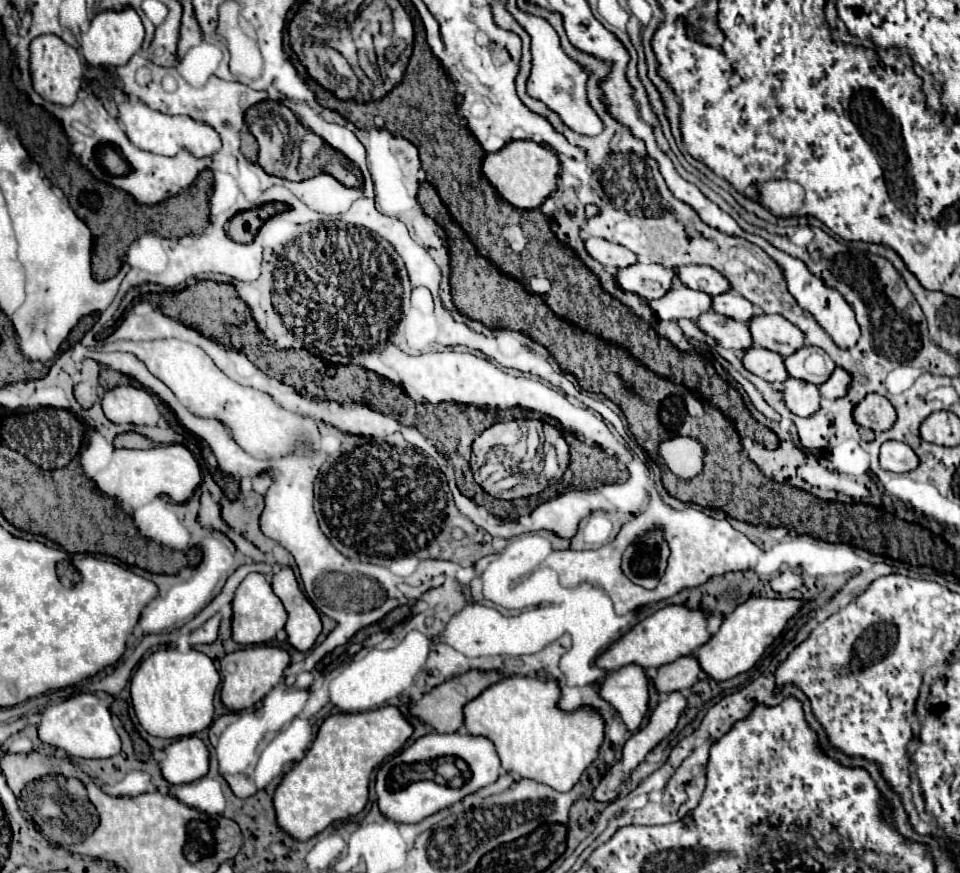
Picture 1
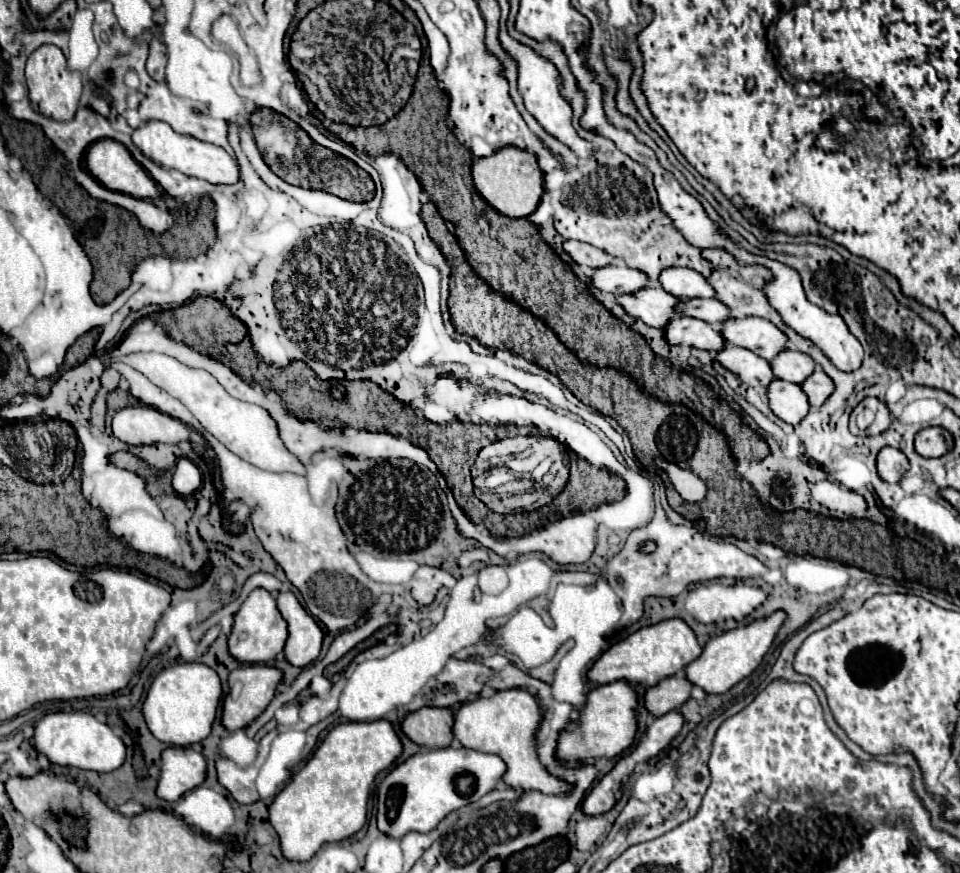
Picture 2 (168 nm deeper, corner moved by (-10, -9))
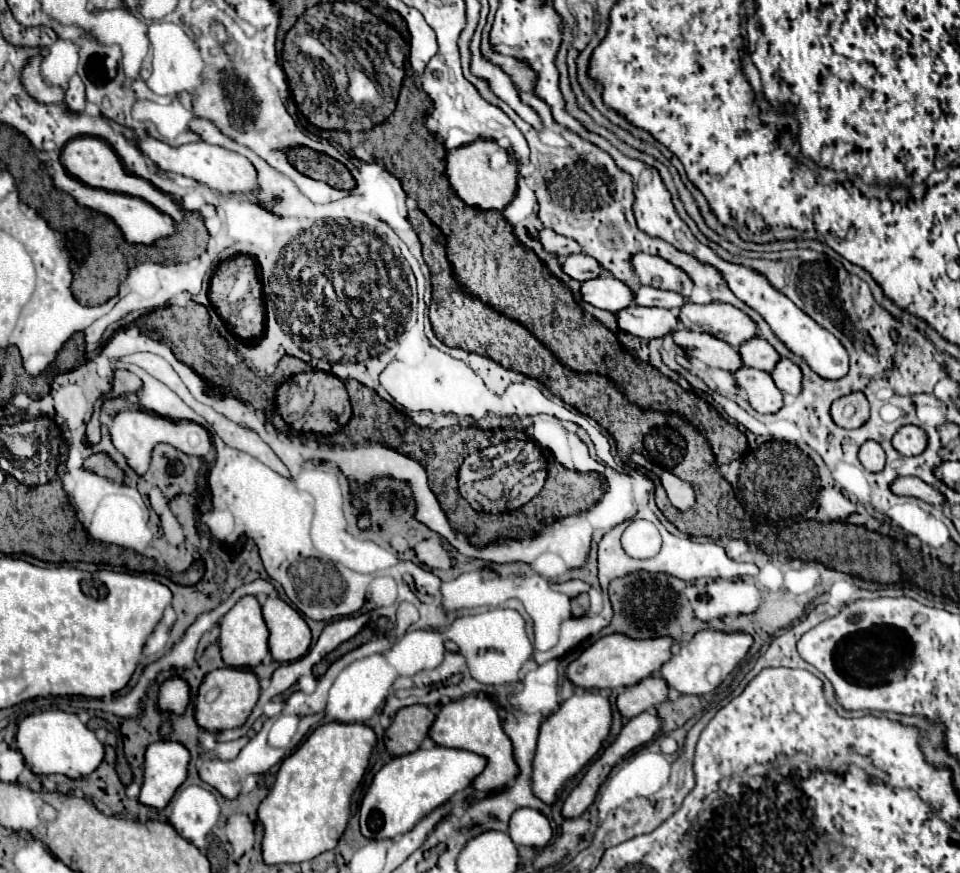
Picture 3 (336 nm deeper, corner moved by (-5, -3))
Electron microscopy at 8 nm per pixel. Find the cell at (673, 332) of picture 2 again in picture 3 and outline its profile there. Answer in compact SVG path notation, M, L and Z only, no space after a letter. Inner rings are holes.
M625 307L615 313L619 329L641 337L641 339L655 339L665 337L677 327L677 311L659 309L659 307Z

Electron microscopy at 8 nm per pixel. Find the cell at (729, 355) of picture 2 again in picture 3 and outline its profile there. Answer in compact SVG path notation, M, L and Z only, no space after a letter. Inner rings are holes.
M687 329L671 331L671 339L691 357L703 361L707 367L733 371L741 367L741 357L737 357L737 349L725 345L725 341L717 341L717 337L709 337L707 333L693 333Z

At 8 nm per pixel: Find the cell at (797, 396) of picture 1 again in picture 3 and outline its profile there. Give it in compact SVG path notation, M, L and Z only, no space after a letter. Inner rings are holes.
M741 367L731 373L735 383L747 393L749 405L757 413L775 413L783 405L781 391L773 385L773 379L769 373L761 373L759 369Z

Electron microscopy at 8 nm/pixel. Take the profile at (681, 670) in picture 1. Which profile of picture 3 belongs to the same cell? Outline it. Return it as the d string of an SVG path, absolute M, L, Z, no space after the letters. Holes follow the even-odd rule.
M645 677L637 685L625 687L625 691L617 695L617 709L625 719L631 719L667 701L667 693L669 687L661 681L661 677Z

